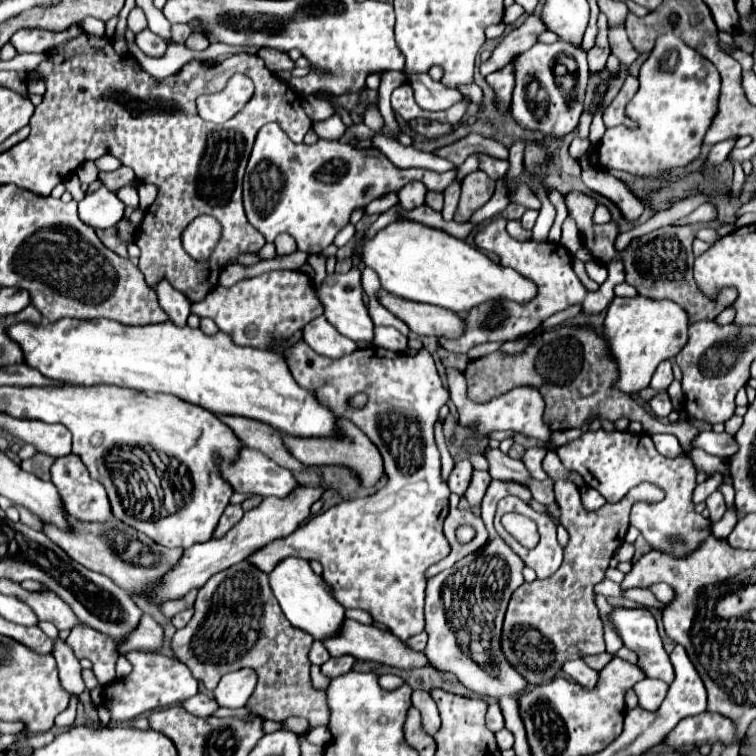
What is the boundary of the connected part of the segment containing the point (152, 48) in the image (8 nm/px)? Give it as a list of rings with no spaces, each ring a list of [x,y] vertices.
[[[148,28],[142,30],[142,32],[136,36],[136,46],[138,46],[146,56],[150,56],[150,58],[160,58],[160,56],[164,56],[164,52],[166,52],[164,40],[162,40],[158,34],[150,32]]]

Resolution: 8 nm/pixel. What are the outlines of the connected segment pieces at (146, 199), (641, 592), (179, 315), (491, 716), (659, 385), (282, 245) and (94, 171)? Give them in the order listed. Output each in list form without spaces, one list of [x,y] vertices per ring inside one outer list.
[[[140,184],[138,186],[138,192],[140,192],[140,206],[146,210],[158,196],[158,188],[154,184]]]
[[[628,588],[628,590],[622,590],[622,596],[628,598],[628,600],[634,600],[638,602],[640,606],[658,606],[658,608],[664,608],[664,604],[658,604],[656,598],[652,598],[652,592],[646,590],[646,588]]]
[[[164,280],[156,286],[156,294],[158,294],[160,306],[166,310],[166,314],[170,316],[170,320],[176,326],[186,326],[186,320],[192,314],[188,298],[184,298],[184,294],[180,294],[176,288],[172,288]]]
[[[490,702],[490,706],[488,706],[486,726],[488,726],[488,730],[492,730],[492,732],[498,732],[498,730],[504,728],[504,718],[502,718],[500,708],[496,706],[496,702]]]
[[[666,360],[666,362],[662,362],[662,364],[656,368],[650,386],[652,386],[654,390],[666,390],[666,388],[672,384],[672,378],[674,378],[674,376],[672,376],[672,362]]]
[[[280,234],[274,242],[276,242],[278,254],[292,254],[292,252],[298,250],[298,248],[296,248],[296,240],[294,240],[290,234]]]
[[[86,161],[76,170],[76,173],[81,183],[91,184],[98,178],[99,170],[93,161]]]

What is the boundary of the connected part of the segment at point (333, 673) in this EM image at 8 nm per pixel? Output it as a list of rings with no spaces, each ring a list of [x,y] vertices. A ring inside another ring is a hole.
[[[340,656],[340,658],[330,658],[320,668],[322,668],[322,674],[332,680],[332,678],[338,678],[338,676],[350,672],[352,664],[354,664],[354,658],[352,656]]]

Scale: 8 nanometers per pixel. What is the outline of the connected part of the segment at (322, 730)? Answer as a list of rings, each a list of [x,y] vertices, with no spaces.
[[[316,726],[312,728],[308,734],[306,734],[306,740],[310,744],[316,744],[316,746],[326,746],[330,742],[330,734],[328,734],[328,728],[326,726]]]

